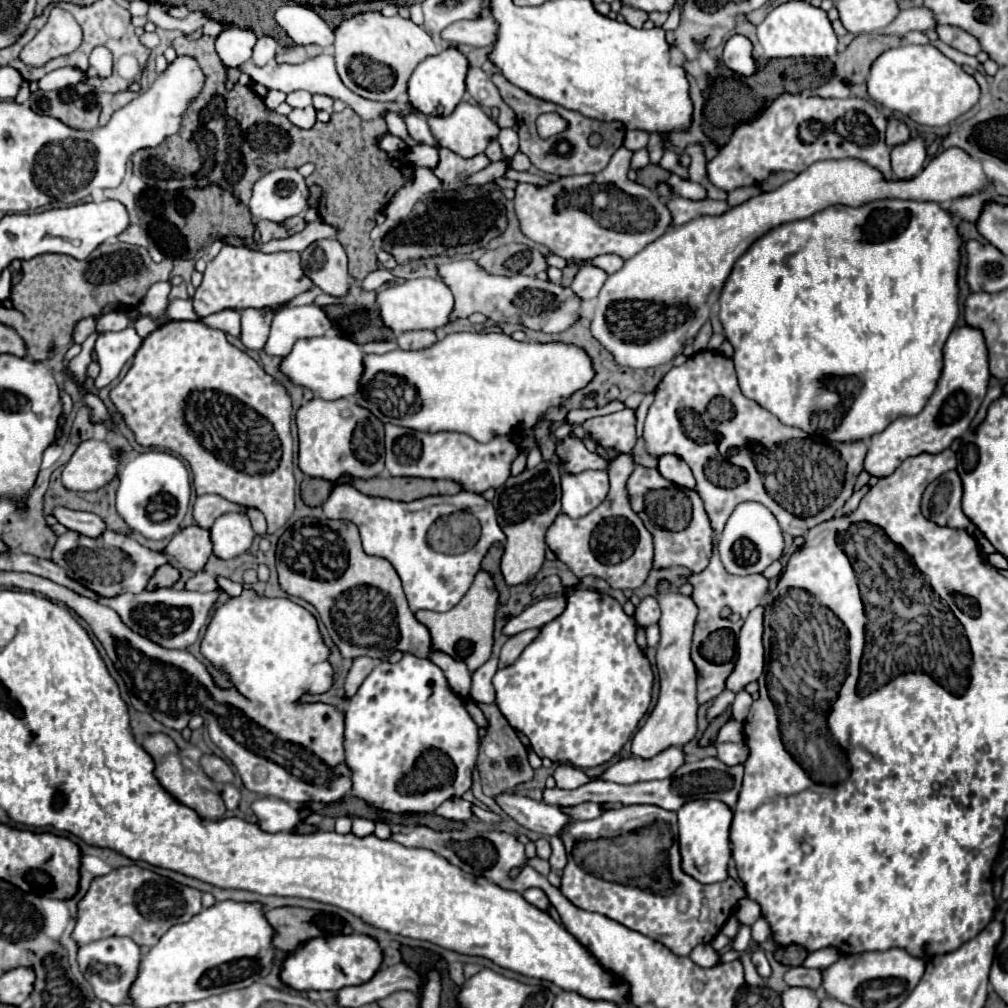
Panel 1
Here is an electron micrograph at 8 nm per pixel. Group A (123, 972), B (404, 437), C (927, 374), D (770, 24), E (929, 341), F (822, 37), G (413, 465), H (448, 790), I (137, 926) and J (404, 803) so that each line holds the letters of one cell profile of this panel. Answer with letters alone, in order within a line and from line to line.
A
B G
C E
D F
H J
I

